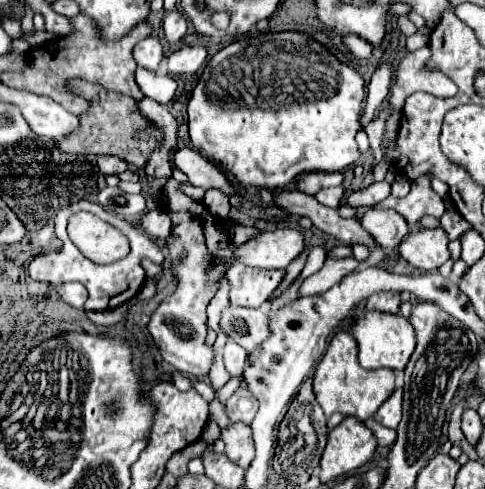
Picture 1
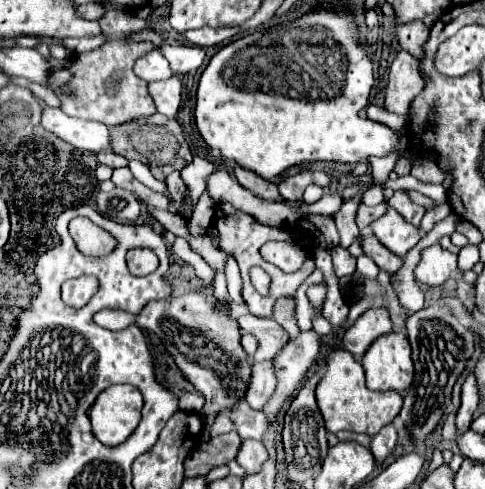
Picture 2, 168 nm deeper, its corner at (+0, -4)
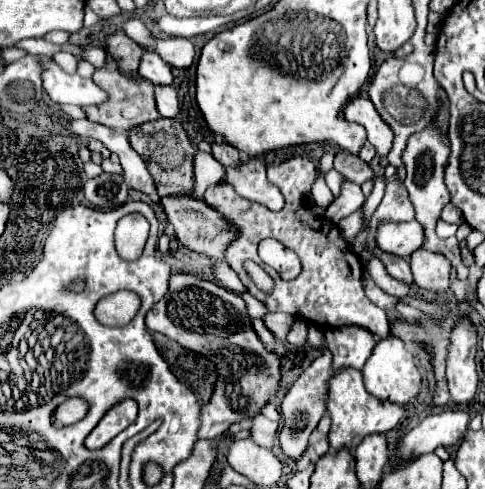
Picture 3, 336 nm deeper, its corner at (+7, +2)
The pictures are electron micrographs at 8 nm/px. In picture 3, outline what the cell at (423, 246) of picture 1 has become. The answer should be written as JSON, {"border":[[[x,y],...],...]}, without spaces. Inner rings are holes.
{"border":[[[425,248],[413,252],[409,260],[415,284],[423,290],[433,290],[443,294],[451,286],[451,262],[437,252],[429,252]]]}

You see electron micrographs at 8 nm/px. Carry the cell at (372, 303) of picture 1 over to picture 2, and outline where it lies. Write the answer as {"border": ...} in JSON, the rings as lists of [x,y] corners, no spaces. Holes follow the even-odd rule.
{"border":[[[384,306],[368,308],[344,334],[344,348],[354,354],[356,360],[362,360],[364,352],[378,336],[392,330],[390,312]]]}

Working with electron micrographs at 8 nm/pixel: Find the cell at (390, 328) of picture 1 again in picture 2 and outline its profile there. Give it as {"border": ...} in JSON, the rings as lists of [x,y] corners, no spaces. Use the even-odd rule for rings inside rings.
{"border":[[[404,332],[382,334],[364,354],[362,366],[370,390],[406,390],[414,374],[408,336]]]}

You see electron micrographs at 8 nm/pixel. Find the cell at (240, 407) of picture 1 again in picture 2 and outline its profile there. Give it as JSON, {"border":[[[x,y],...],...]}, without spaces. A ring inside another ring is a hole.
{"border":[[[240,400],[236,402],[236,406],[232,406],[230,420],[234,422],[240,438],[262,440],[262,434],[266,430],[266,418],[260,410],[254,410],[244,400]]]}

